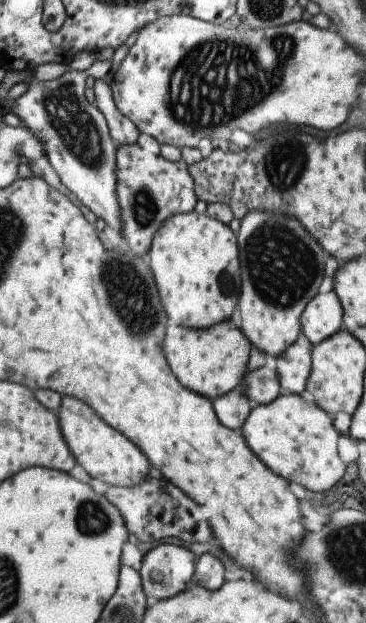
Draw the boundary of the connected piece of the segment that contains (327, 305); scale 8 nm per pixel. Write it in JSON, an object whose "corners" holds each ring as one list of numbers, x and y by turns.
{"corners":[[332,291,314,295,300,315,300,328,312,346,338,333,343,328,338,297]]}

